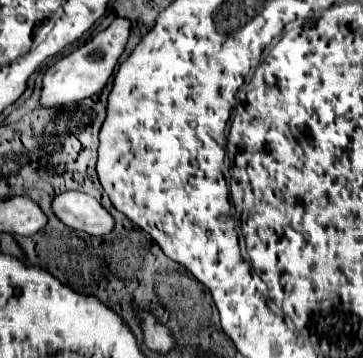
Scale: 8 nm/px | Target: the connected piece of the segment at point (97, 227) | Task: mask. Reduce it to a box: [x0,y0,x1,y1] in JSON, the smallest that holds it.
[51,192,113,236]

